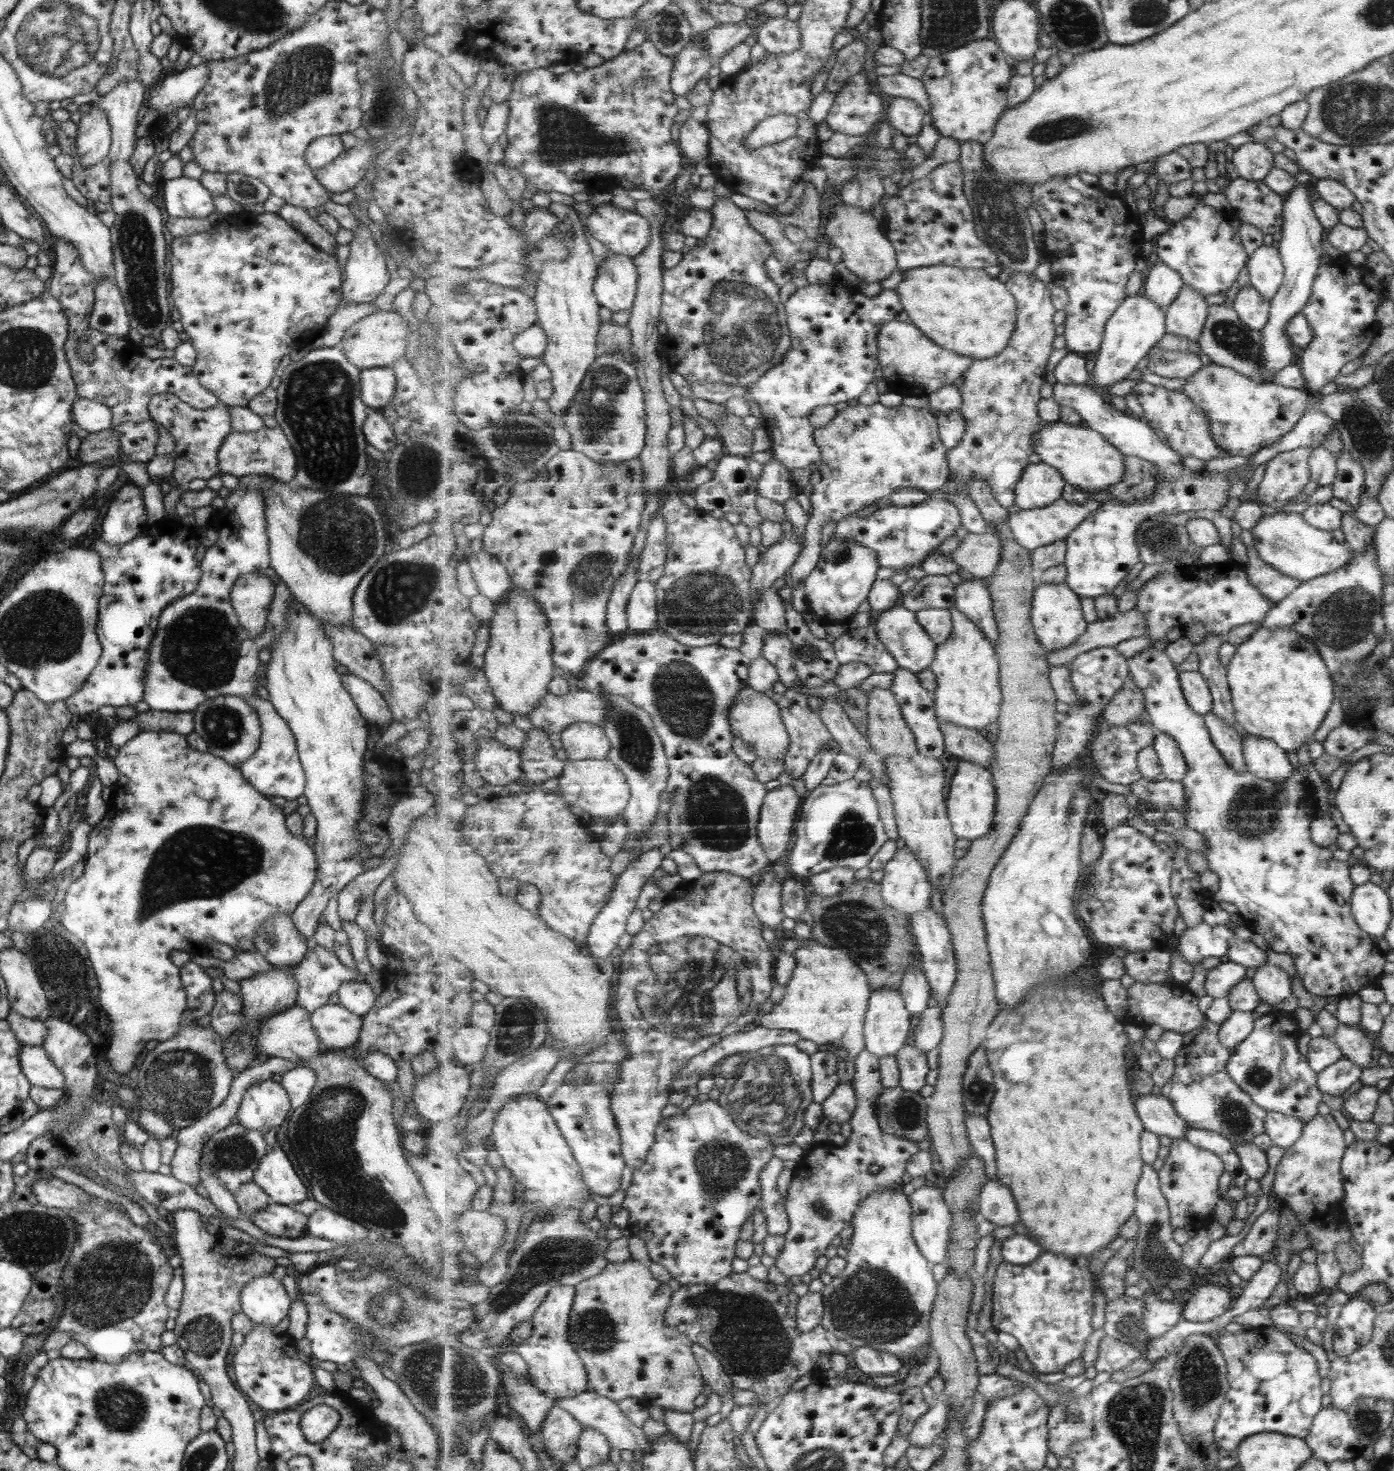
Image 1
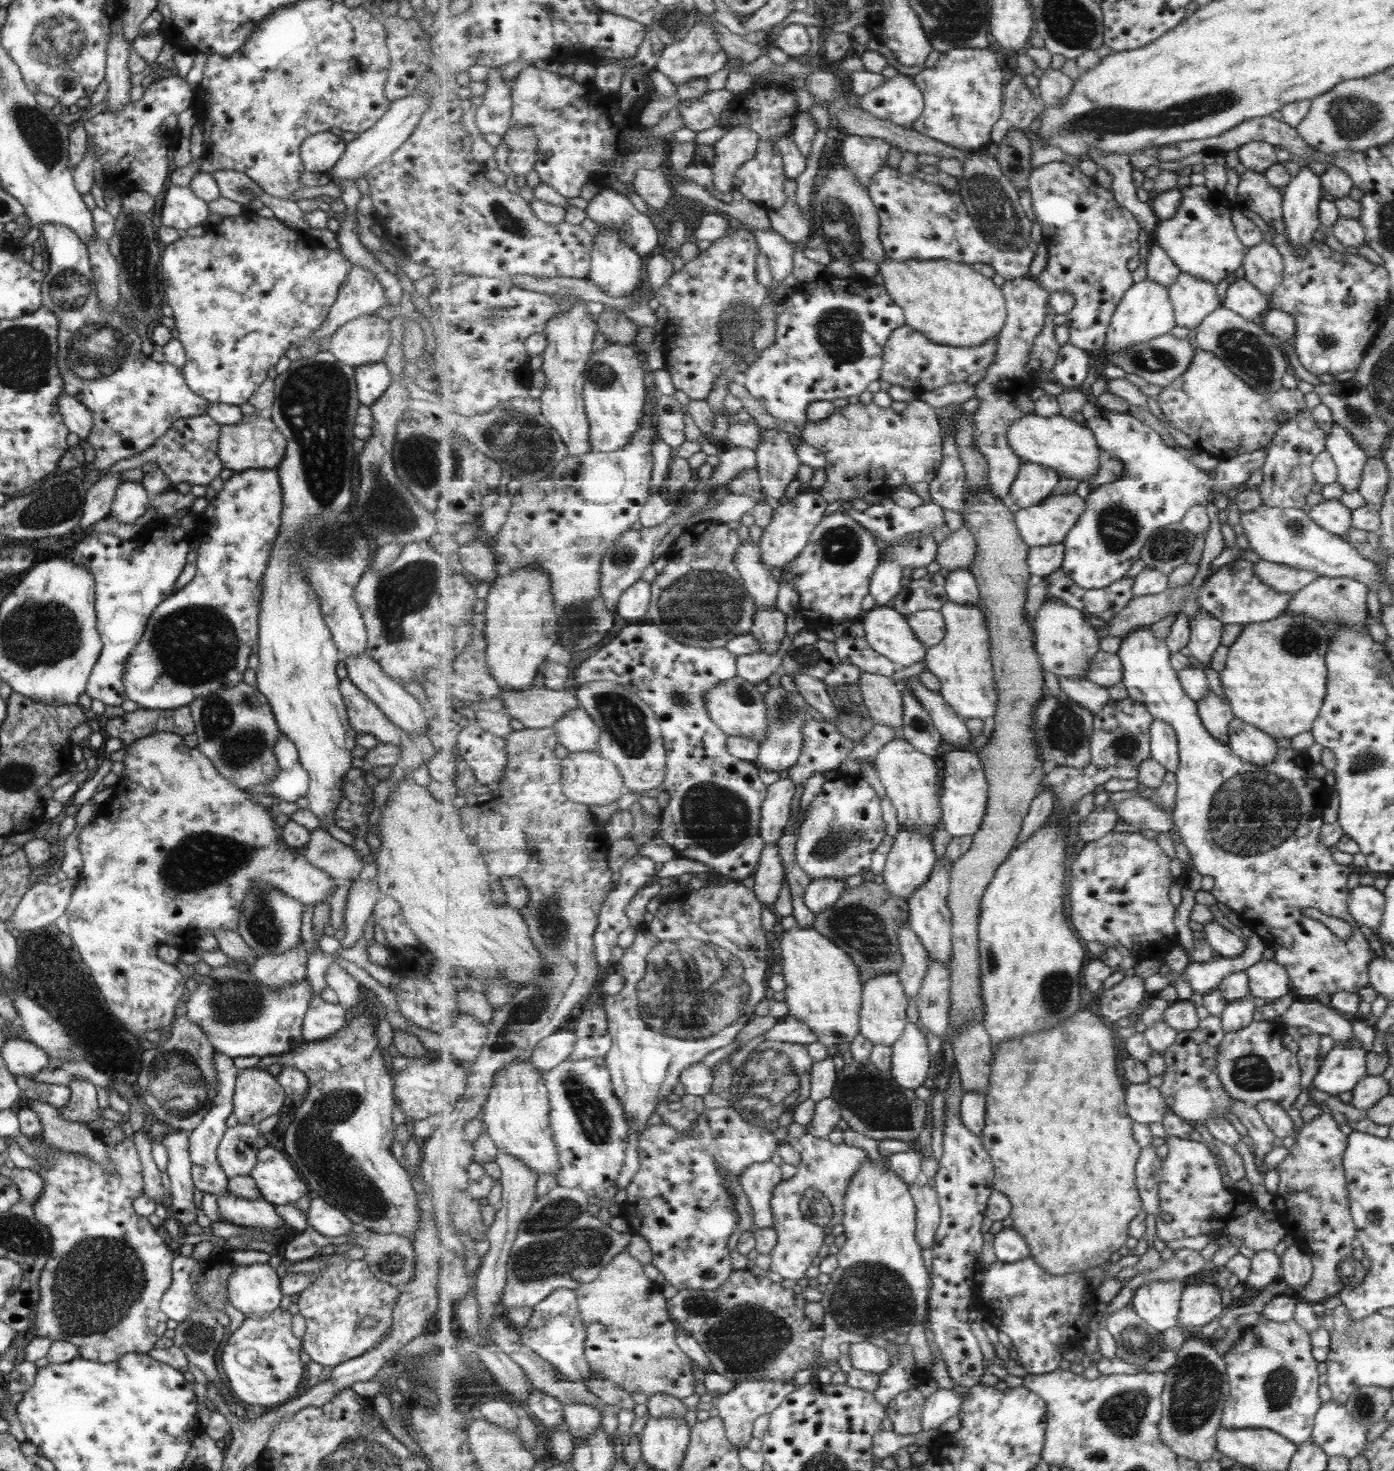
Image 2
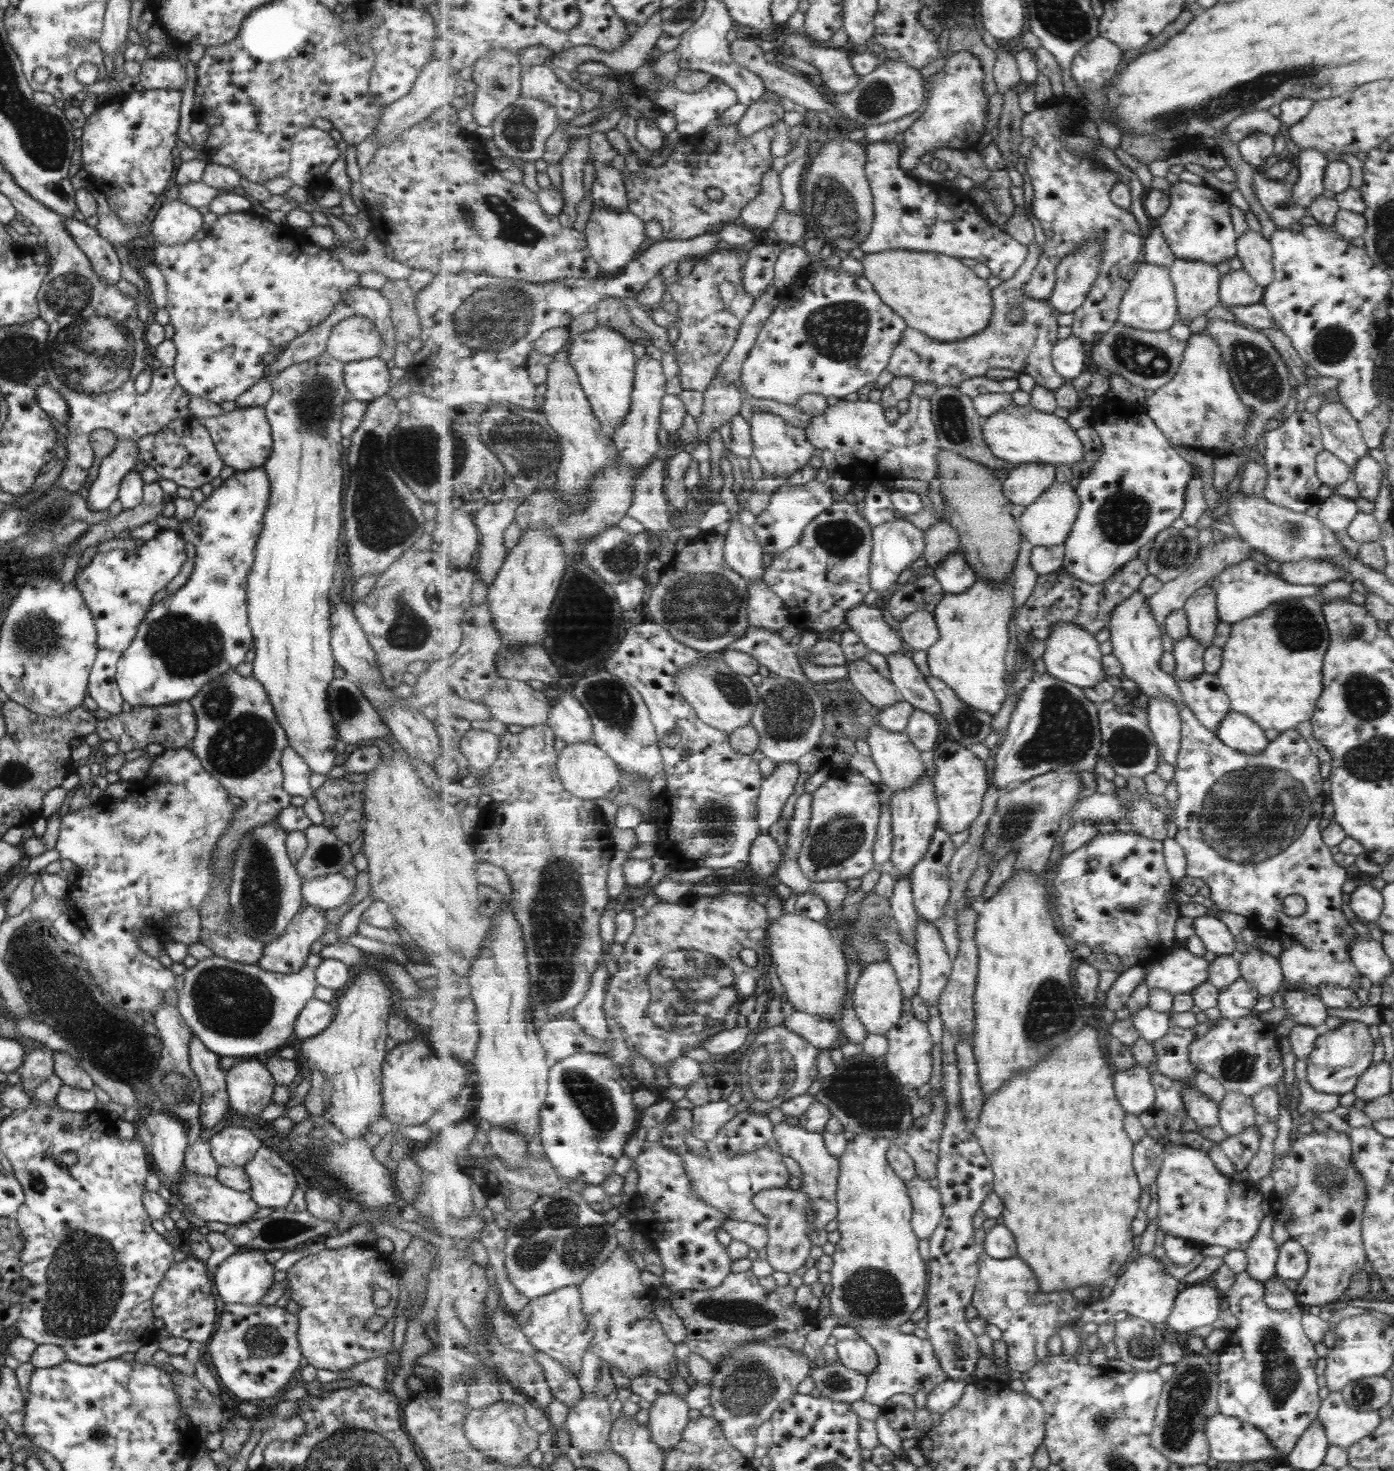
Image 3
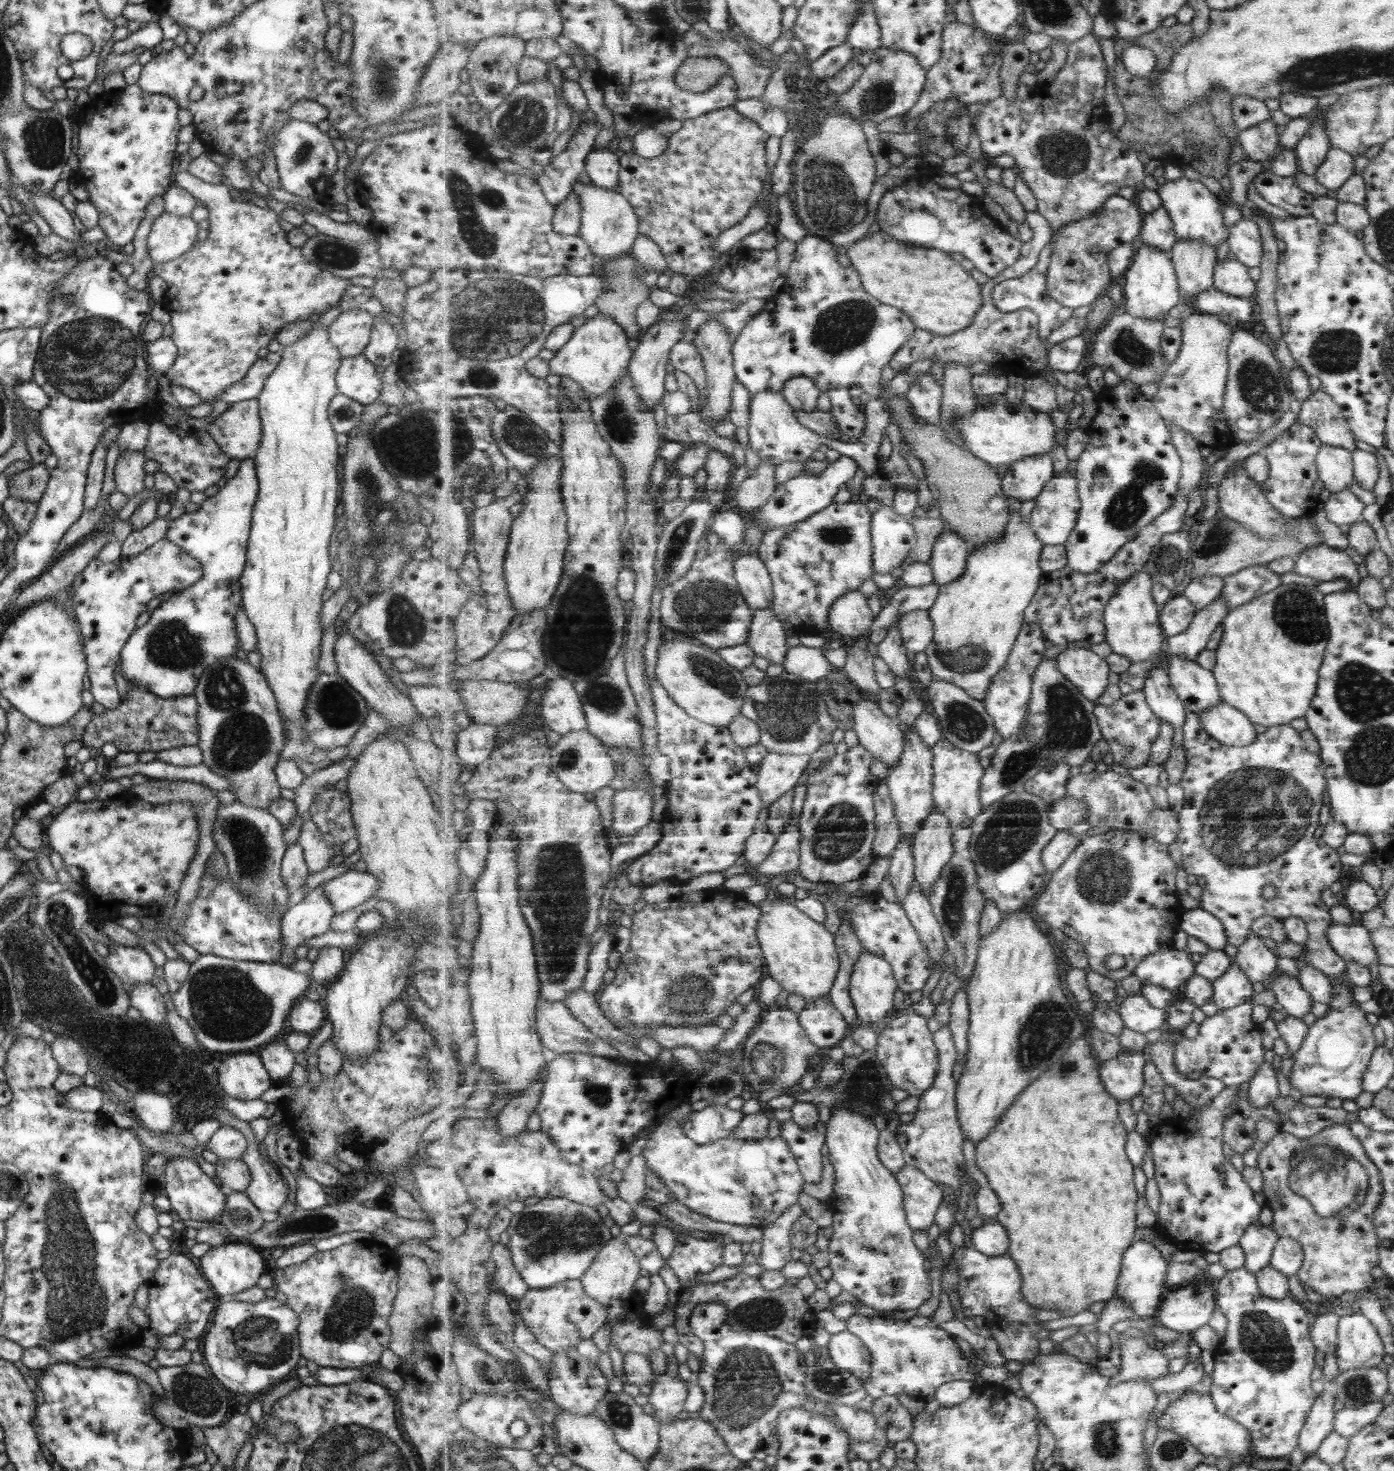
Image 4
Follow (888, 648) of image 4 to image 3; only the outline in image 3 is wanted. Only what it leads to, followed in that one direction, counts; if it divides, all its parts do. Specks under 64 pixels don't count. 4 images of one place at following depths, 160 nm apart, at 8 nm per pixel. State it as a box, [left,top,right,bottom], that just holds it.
[888,653,942,714]

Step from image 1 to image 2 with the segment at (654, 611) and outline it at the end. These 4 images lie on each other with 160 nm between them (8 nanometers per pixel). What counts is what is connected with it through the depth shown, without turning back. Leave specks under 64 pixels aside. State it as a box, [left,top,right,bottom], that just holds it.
[619,582,653,624]

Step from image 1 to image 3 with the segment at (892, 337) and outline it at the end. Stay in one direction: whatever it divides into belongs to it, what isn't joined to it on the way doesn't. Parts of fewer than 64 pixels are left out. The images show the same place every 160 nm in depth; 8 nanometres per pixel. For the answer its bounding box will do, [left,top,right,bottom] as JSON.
[886,244,1068,391]

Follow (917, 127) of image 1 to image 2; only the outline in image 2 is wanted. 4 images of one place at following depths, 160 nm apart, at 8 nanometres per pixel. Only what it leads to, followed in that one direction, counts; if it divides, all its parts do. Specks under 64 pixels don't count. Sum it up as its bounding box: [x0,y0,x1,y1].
[858,73,926,129]

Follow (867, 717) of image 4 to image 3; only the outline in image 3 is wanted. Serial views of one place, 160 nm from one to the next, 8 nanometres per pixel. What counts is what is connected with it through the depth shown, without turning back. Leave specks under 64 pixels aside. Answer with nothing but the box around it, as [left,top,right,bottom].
[866,723,925,792]

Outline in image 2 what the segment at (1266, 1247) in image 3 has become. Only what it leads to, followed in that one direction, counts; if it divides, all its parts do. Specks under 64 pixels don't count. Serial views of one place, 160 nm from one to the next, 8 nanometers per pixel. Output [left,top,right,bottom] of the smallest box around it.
[1245,1251,1280,1291]

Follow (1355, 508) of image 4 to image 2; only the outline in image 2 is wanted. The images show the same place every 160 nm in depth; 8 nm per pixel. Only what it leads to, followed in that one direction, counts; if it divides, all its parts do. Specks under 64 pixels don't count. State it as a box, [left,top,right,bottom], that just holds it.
[1307,499,1351,535]

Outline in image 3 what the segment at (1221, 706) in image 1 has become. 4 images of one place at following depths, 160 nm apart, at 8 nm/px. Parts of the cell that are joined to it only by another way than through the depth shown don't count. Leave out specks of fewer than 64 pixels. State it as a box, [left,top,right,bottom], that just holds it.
[1184,586,1222,650]

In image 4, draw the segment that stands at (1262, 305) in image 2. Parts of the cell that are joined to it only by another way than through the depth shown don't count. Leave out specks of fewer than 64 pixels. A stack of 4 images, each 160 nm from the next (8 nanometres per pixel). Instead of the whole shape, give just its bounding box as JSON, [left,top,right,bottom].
[1214,259,1255,299]

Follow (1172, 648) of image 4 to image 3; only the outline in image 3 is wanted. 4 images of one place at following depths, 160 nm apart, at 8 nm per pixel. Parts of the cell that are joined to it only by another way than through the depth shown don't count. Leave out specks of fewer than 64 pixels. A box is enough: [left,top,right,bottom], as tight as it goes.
[1171,635,1206,681]

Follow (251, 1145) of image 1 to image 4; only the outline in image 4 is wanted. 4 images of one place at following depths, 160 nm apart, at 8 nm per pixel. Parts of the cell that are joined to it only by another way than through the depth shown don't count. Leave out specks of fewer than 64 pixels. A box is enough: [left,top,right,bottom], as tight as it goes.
[206,1124,246,1160]

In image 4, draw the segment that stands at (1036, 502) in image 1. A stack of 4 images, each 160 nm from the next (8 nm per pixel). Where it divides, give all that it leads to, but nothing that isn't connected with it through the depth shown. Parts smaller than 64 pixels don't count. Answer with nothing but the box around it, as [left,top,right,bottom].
[1002,453,1055,500]

